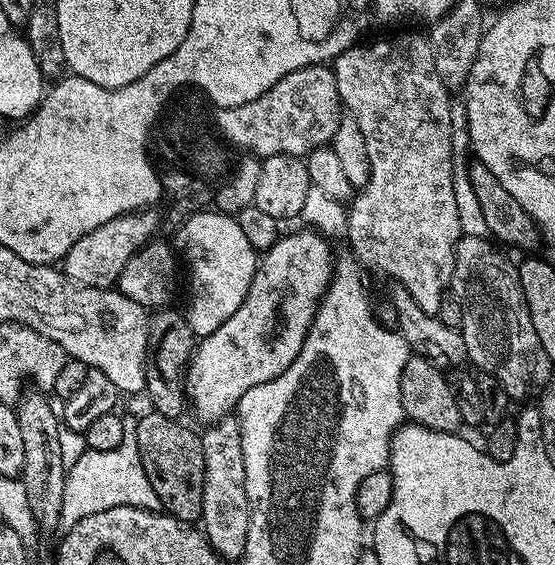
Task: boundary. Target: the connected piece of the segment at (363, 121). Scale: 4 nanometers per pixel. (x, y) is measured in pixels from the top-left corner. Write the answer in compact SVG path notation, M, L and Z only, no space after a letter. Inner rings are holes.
M407 33L404 37L391 37L388 41L375 41L372 45L363 44L352 45L333 62L339 100L345 106L349 116L357 119L357 127L361 127L361 135L365 135L365 151L369 151L369 167L371 168L369 179L354 194L350 202L345 237L346 240L351 240L349 248L355 254L360 266L368 270L369 268L380 269L385 276L400 281L401 289L413 297L422 311L435 315L440 312L438 309L443 305L443 296L448 296L455 262L455 248L464 232L463 225L459 222L459 201L455 198L455 165L451 162L451 101L447 98L450 97L449 90L443 86L437 75L431 43L426 36L414 37L413 34Z

